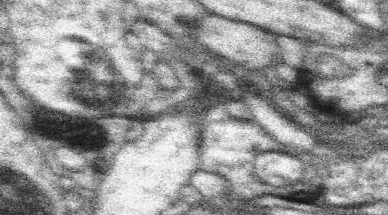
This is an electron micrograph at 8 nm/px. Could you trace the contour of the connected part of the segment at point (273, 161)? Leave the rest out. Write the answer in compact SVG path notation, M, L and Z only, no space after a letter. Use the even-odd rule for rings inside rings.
M279 151L261 153L254 161L254 172L272 186L289 186L299 176L299 160Z

